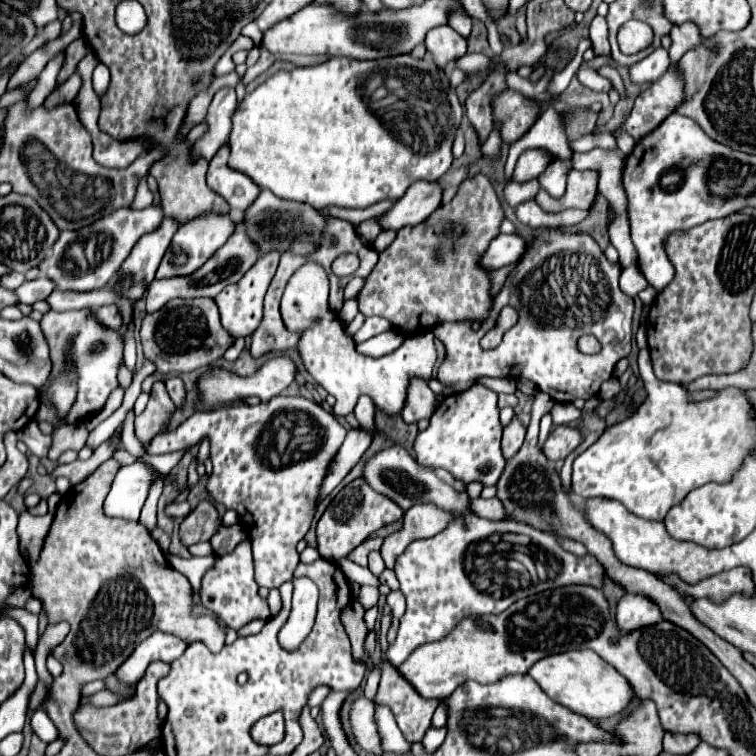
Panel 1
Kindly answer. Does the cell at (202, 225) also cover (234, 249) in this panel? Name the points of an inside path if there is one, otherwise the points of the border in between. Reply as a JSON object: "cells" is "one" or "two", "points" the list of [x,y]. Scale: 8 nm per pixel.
{"cells":"two","points":[[196,270],[206,263],[209,256],[213,255],[213,252],[216,252],[222,245],[225,245],[226,241],[234,234],[234,231],[238,229]]}

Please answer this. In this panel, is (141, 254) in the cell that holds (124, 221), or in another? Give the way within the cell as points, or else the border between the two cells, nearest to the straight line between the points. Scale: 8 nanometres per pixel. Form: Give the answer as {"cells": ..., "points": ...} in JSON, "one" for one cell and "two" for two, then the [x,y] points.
{"cells":"two","points":[[111,280],[115,278],[124,261],[131,255],[136,243],[139,243],[139,240],[144,235],[155,231],[165,216]]}

